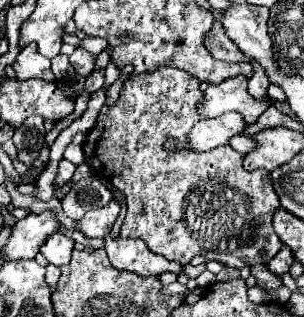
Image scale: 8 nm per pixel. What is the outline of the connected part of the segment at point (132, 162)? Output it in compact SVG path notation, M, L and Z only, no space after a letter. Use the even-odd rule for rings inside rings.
M160 66L154 72L128 78L122 84L118 100L112 106L104 104L94 128L86 132L82 144L84 164L88 164L94 174L104 174L112 186L124 194L128 212L120 230L122 238L142 238L154 254L162 254L168 260L178 260L182 264L188 264L196 254L232 268L266 264L282 248L282 240L272 228L272 216L280 202L270 172L244 170L244 154L228 144L218 146L212 152L188 150L186 134L200 120L198 104L202 100L204 92L200 90L198 78L178 68ZM168 138L178 140L180 150L166 150L164 142Z

